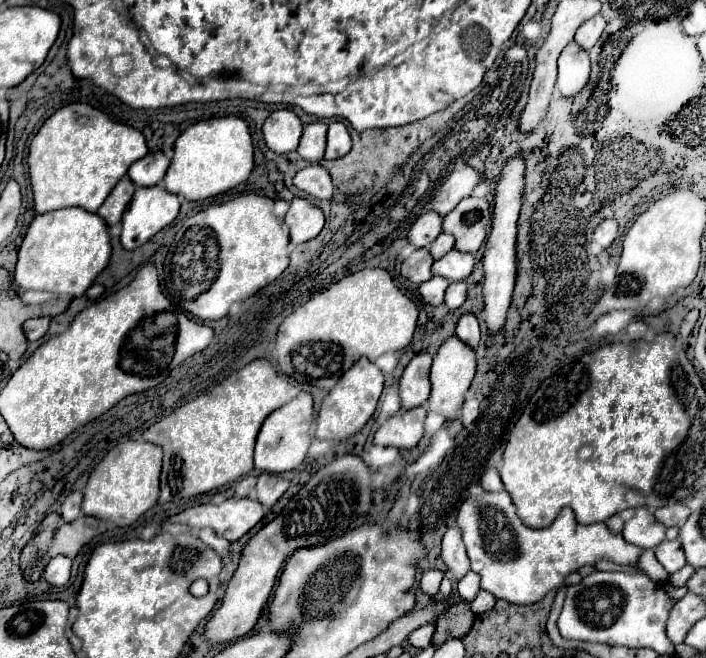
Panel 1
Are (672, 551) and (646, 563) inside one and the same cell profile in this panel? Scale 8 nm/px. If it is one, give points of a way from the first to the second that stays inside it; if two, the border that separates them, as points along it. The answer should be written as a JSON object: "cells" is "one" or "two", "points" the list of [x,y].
{"cells":"two","points":[[654,549],[655,558],[657,558],[657,560],[661,563],[661,566],[665,568],[669,575]]}

